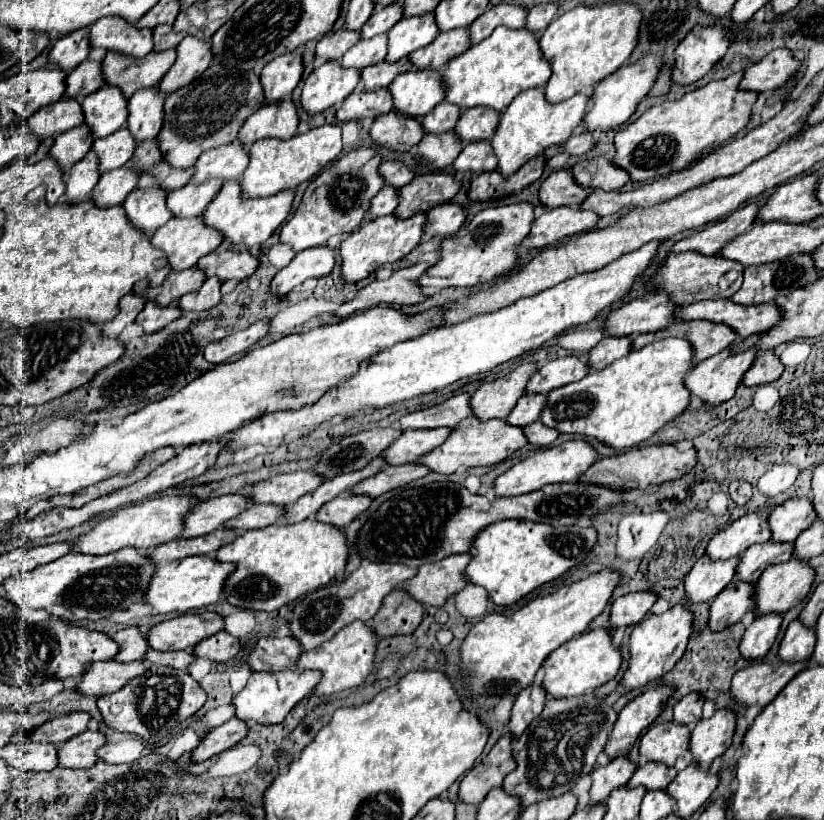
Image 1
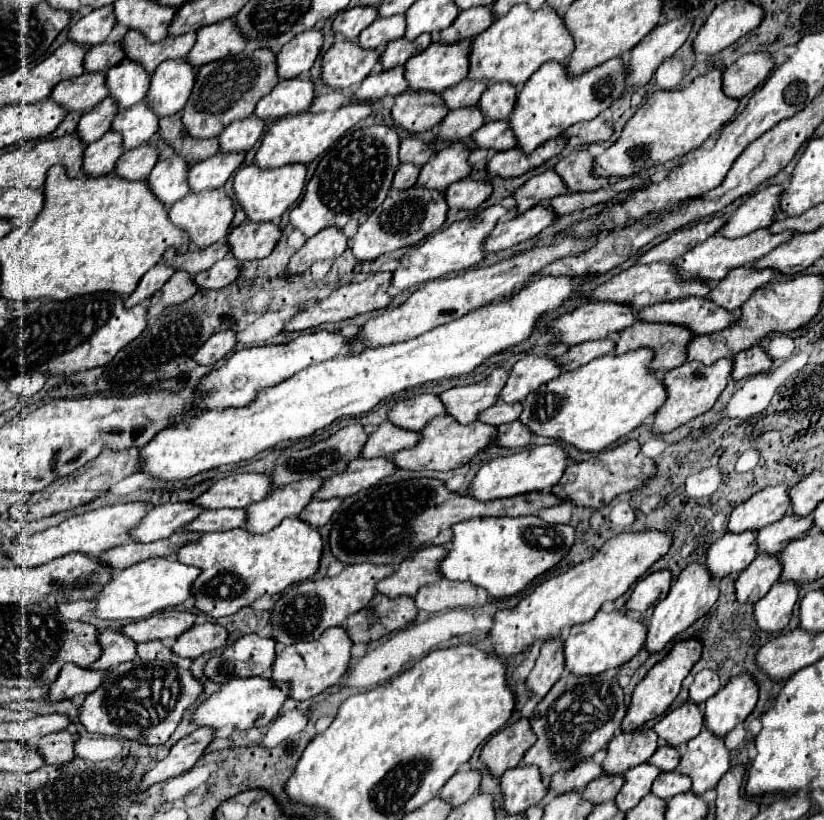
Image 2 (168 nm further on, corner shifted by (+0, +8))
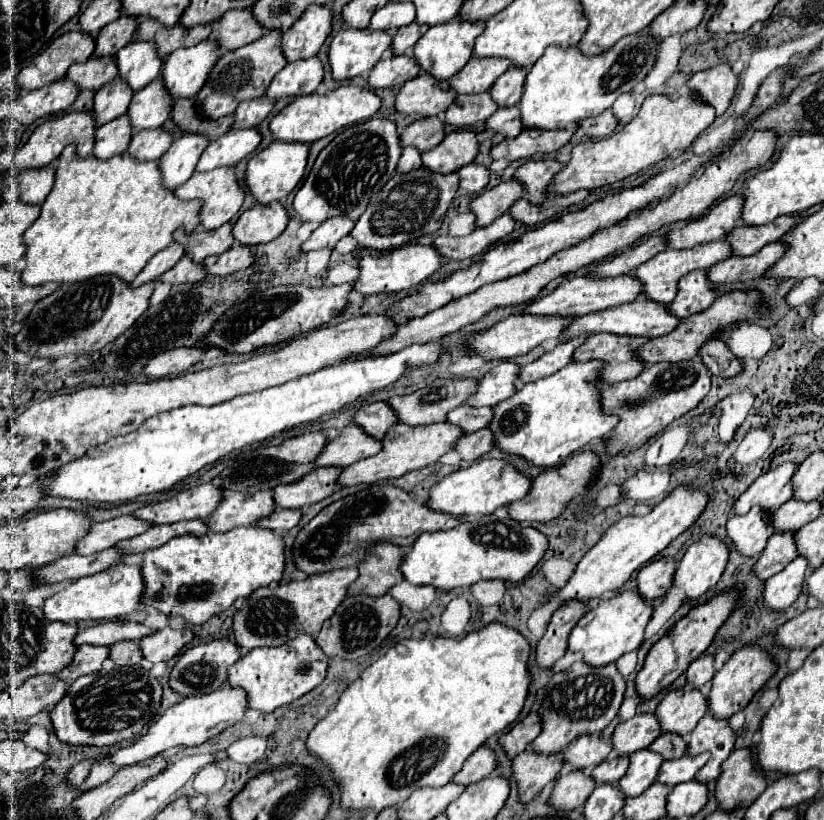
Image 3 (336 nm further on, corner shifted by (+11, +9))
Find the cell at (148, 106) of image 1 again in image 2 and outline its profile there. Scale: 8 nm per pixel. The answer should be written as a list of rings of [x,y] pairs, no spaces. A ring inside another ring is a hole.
[[[188,58],[166,60],[156,68],[146,100],[150,106],[154,106],[158,116],[176,114],[184,108],[194,88],[196,74],[198,68],[190,64]]]

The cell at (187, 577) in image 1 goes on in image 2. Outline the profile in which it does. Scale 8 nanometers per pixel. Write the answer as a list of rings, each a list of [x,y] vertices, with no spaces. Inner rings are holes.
[[[150,558],[138,562],[136,566],[128,566],[128,570],[112,574],[108,584],[104,584],[100,592],[96,592],[96,596],[92,598],[94,614],[104,620],[148,618],[154,612],[162,612],[166,608],[178,606],[186,598],[190,598],[190,588],[196,578],[198,578],[198,570],[194,566],[186,566],[178,562],[176,558]]]

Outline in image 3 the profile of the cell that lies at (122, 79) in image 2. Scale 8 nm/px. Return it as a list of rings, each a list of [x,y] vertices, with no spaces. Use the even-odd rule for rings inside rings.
[[[131,41],[129,45],[125,45],[115,55],[115,63],[119,79],[123,79],[133,91],[149,85],[161,69],[161,59],[157,57],[153,43],[143,41]]]

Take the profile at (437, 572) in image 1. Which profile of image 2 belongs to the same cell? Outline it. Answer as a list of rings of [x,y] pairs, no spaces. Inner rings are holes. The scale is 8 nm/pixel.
[[[428,546],[410,554],[390,576],[376,582],[376,590],[388,598],[402,594],[414,596],[420,586],[442,580],[440,572],[436,570],[436,562],[444,558],[444,554],[446,550],[442,546]]]

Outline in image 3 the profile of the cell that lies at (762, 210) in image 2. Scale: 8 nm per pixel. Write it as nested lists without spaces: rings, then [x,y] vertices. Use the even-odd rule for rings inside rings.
[[[731,195],[715,203],[707,211],[707,215],[691,221],[689,225],[669,229],[667,231],[669,247],[689,249],[699,243],[725,239],[733,231],[733,227],[741,225],[741,205],[745,205],[745,197]]]

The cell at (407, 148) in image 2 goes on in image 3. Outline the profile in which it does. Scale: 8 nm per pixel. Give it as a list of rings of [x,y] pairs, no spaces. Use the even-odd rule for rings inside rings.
[[[427,117],[427,119],[415,121],[409,127],[405,127],[399,139],[401,139],[401,147],[415,147],[415,149],[421,149],[423,153],[439,145],[443,137],[445,137],[445,125],[441,123],[441,119]]]

